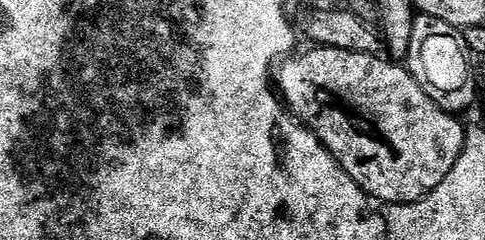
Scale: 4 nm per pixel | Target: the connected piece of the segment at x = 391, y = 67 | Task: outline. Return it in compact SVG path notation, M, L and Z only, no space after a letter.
M314 45L311 48L311 51L302 51L299 55L296 55L297 53L291 54L277 64L276 90L284 100L287 108L301 122L305 123L310 132L330 150L332 157L336 157L336 161L340 161L344 173L348 173L348 177L352 177L352 181L356 181L356 185L360 185L360 189L365 191L371 200L377 201L379 204L382 202L382 205L412 203L418 202L426 195L434 192L436 185L440 185L440 181L444 181L444 177L448 177L448 173L452 173L452 165L456 165L456 161L464 149L466 127L464 123L458 120L461 118L457 114L440 109L440 105L436 105L436 101L432 101L432 97L428 97L428 93L424 93L424 89L420 89L420 85L411 77L409 70L405 66L399 65L381 54L352 53L348 49L336 49L321 45Z

